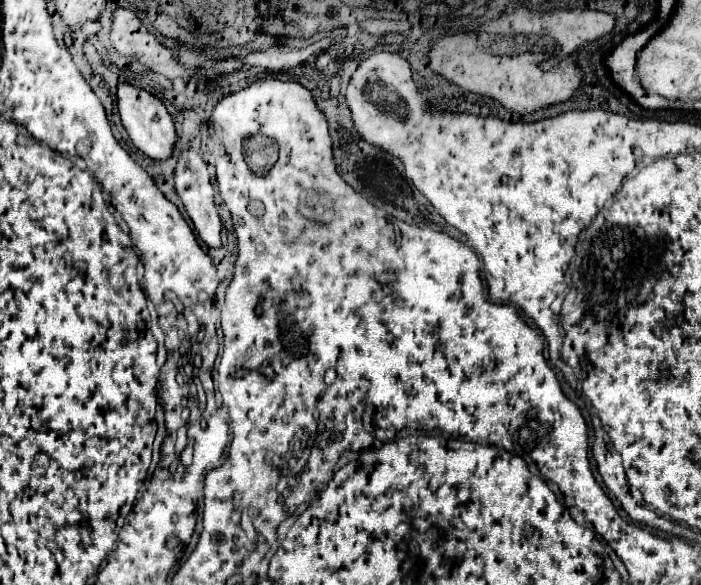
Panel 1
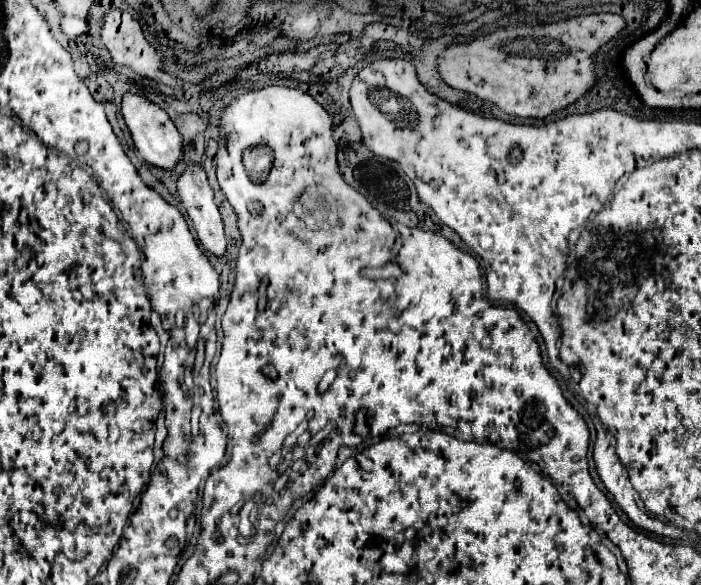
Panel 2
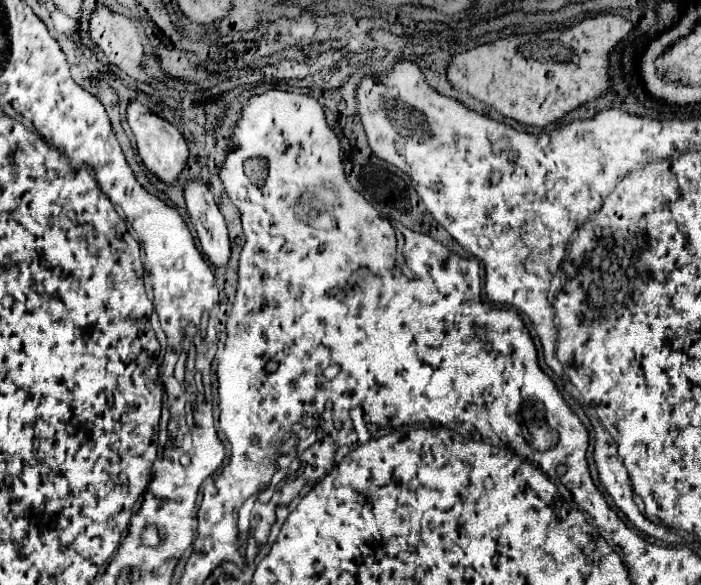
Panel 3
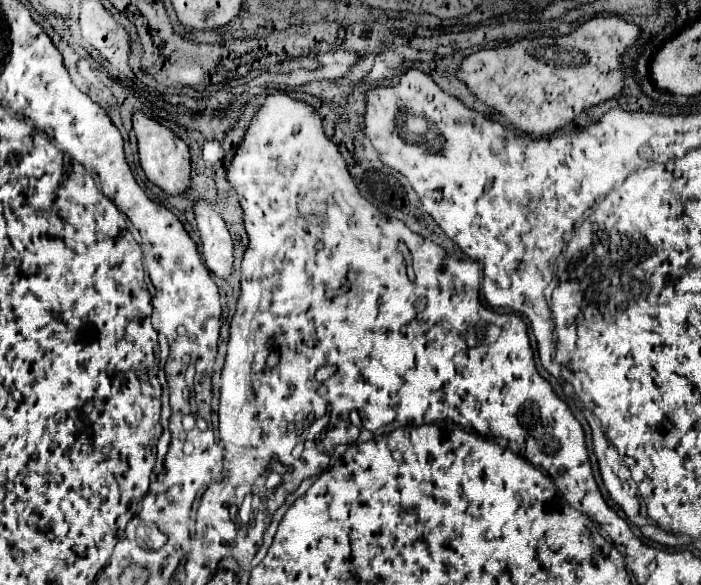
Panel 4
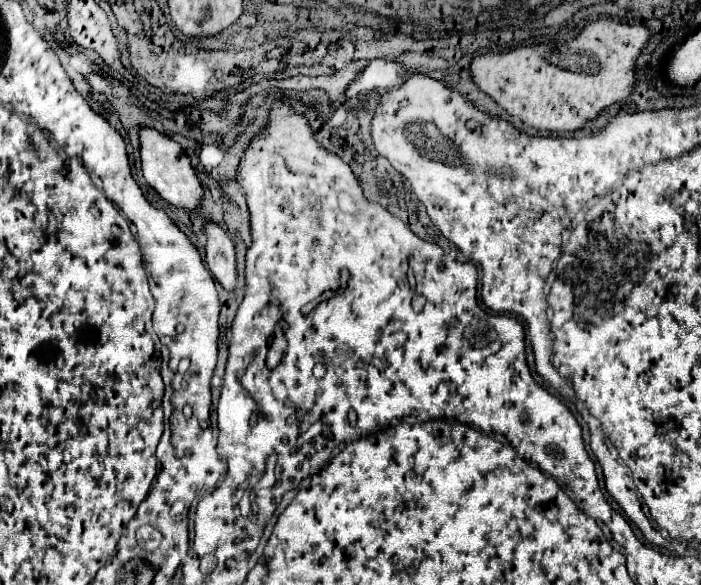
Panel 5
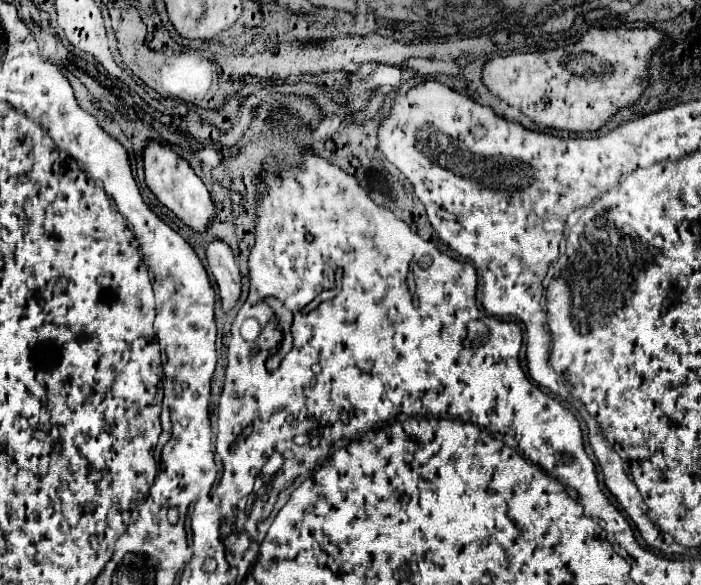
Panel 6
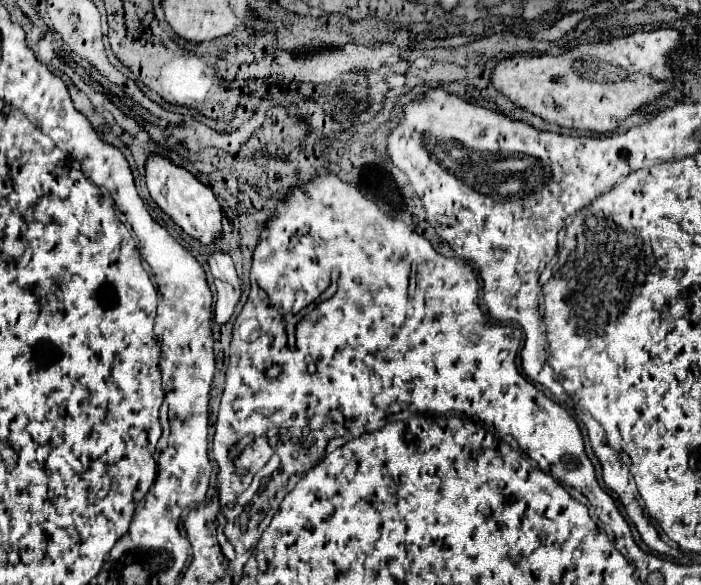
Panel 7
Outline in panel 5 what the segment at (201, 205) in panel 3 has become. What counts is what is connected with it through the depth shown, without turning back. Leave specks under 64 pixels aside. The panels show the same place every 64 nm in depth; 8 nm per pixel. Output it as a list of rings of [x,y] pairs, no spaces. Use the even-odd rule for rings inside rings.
[[[206,224],[206,266],[212,276],[222,284],[224,290],[236,290],[236,258],[234,258],[234,242],[230,234],[216,224]]]

